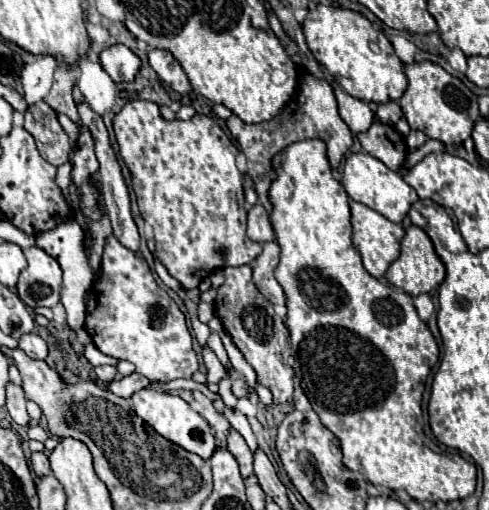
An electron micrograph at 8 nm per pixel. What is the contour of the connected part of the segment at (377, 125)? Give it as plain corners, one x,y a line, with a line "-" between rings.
378,119
372,123
368,131
358,133
358,139
366,153
380,159
392,171
398,171
398,167
404,163
408,155
406,139
394,127
384,125

